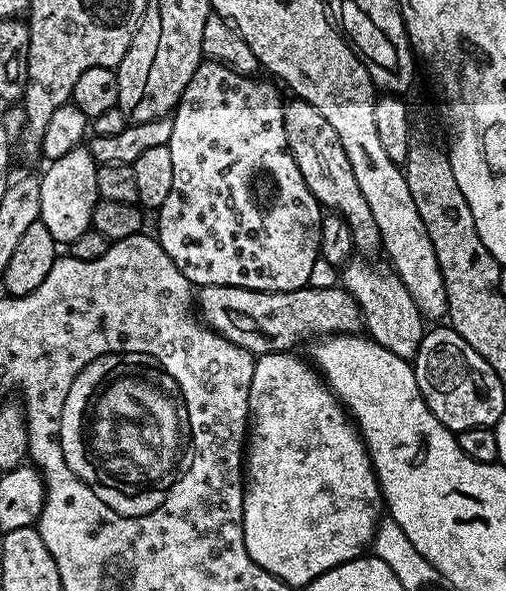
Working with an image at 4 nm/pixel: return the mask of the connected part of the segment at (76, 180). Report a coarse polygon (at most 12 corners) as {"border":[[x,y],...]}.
{"border":[[81,146],[40,176],[57,245],[91,229],[98,165]]}

